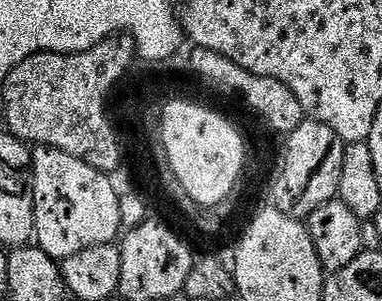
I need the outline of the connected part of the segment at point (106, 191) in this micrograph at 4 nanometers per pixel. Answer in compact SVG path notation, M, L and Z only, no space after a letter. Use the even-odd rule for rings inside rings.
M34 147L30 161L28 187L34 200L34 239L36 245L48 257L61 261L80 253L84 249L92 249L96 245L114 243L119 238L123 225L120 219L120 191L114 188L109 174L92 169L84 161L51 147Z

